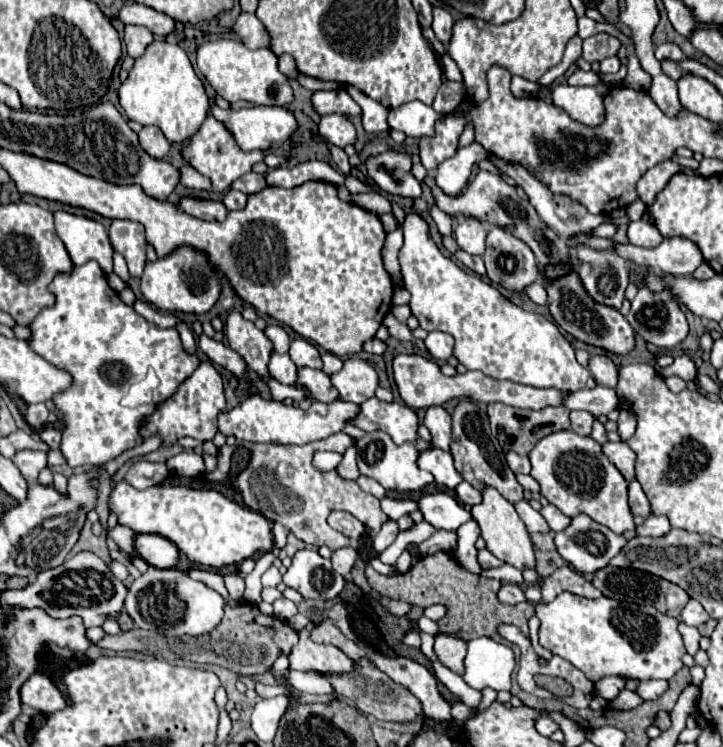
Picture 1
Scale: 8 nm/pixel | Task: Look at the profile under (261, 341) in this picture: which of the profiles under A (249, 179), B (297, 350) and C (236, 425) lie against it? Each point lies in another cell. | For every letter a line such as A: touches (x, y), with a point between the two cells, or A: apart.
A: apart
B: apart
C: touches (264, 397)

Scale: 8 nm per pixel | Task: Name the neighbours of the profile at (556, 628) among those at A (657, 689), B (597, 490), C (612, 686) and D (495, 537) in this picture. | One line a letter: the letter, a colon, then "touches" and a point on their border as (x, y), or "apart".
A: touches (654, 679)
B: apart
C: touches (611, 675)
D: apart

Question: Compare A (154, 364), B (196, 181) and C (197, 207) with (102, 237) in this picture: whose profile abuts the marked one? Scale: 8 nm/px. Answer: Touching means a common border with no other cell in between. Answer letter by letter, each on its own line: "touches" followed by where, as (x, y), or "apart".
A: touches (93, 260)
B: apart
C: apart

